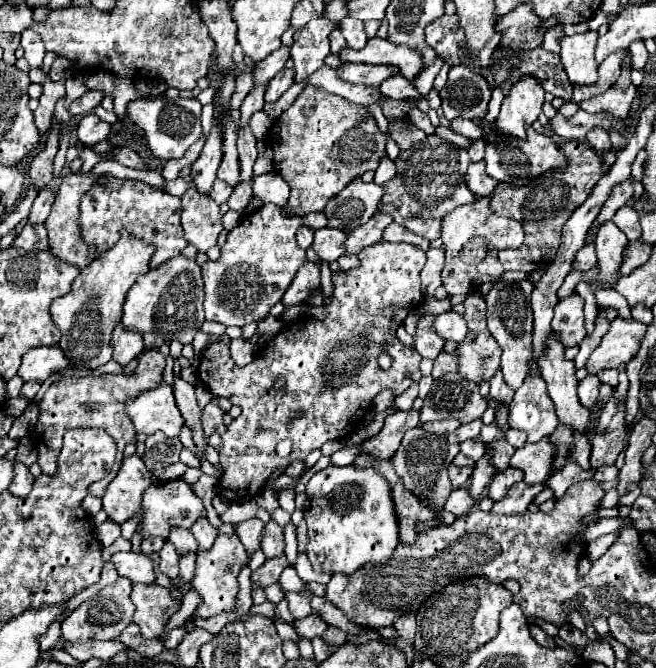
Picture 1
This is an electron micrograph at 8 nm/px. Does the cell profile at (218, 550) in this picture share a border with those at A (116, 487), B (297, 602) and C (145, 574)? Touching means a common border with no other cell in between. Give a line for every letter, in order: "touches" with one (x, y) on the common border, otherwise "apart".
A: apart
B: apart
C: apart

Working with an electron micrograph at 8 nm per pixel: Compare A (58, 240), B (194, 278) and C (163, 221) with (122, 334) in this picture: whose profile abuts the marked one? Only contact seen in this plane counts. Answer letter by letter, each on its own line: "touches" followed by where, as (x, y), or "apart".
A: apart
B: touches (130, 329)
C: apart

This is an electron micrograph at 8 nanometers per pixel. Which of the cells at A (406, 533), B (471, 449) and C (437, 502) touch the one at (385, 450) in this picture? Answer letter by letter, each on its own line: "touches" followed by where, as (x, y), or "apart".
A: touches (375, 458)
B: apart
C: touches (402, 439)

